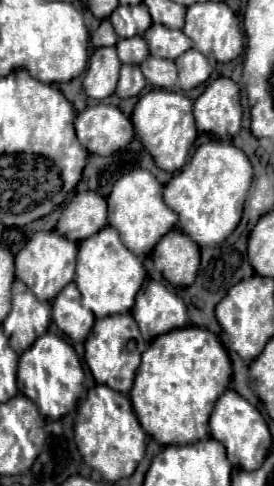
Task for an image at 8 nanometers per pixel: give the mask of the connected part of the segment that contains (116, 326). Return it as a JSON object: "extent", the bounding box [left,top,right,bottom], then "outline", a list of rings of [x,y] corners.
{"extent":[84,314,148,394],"outline":[[[114,314],[102,320],[96,320],[92,334],[88,334],[84,342],[84,348],[86,348],[84,360],[90,366],[96,382],[106,384],[116,392],[128,394],[134,382],[134,374],[140,366],[140,356],[148,348],[148,344],[144,342],[132,314]]]}

